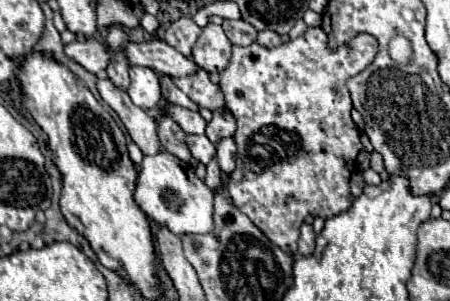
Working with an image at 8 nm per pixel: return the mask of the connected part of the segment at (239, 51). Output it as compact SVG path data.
M307 28L305 34L301 34L299 38L295 40L289 40L277 48L263 48L261 44L257 42L251 42L247 46L233 46L231 50L231 60L227 64L227 70L223 70L219 76L219 86L223 90L223 96L225 96L225 108L233 114L235 122L237 122L237 130L233 134L233 140L237 144L237 170L229 176L229 182L227 182L227 192L233 200L233 204L245 214L249 216L249 220L273 242L277 244L283 252L287 254L295 254L297 252L297 240L299 240L299 228L305 220L307 214L313 214L313 216L321 216L323 220L325 218L331 218L333 214L339 214L341 210L349 210L349 202L353 202L353 196L349 192L349 178L351 174L357 170L357 164L355 164L355 158L357 154L363 150L361 146L361 140L359 140L359 130L355 126L355 122L351 120L351 98L349 98L349 90L347 90L347 80L351 76L355 76L355 72L361 72L365 66L369 66L369 62L373 62L377 54L377 40L369 34L357 34L357 66L353 64L355 58L353 58L353 52L349 50L349 46L339 46L337 50L331 50L327 46L327 34L321 30L321 28Z

